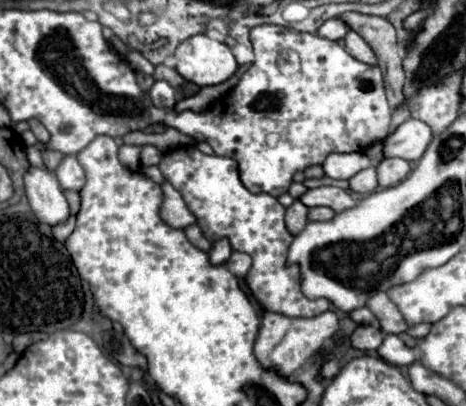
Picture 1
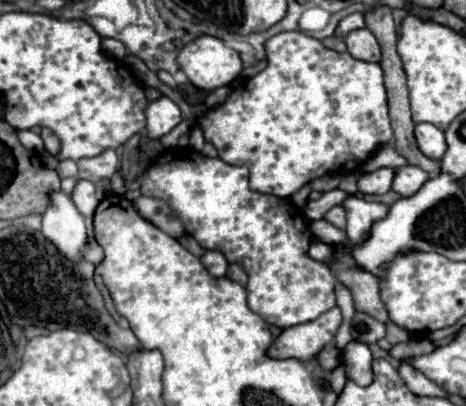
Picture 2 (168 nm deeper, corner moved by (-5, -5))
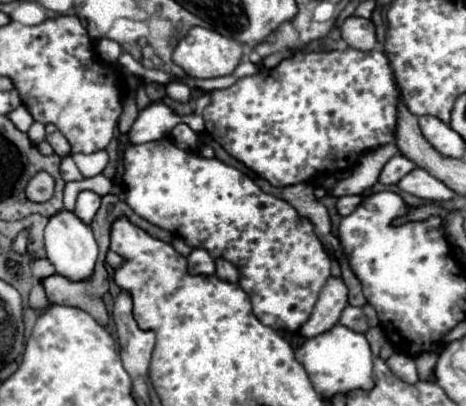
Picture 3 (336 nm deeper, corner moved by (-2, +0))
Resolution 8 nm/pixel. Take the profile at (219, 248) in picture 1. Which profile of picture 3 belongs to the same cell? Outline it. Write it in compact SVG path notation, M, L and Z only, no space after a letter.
M193 249L187 257L189 273L193 275L213 275L215 273L215 261L205 249Z

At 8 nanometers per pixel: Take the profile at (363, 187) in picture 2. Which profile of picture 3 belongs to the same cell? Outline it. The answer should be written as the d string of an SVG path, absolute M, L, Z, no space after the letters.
M397 153L397 155L393 155L393 159L389 159L387 165L383 167L379 181L385 183L385 185L399 183L399 181L401 181L409 171L413 171L415 167L417 167L417 165L415 165L411 159L407 159L405 155Z

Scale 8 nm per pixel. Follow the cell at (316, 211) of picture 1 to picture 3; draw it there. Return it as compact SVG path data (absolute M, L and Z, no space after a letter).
M349 195L349 197L341 197L337 201L337 211L339 215L349 215L355 211L355 207L363 201L363 195Z

